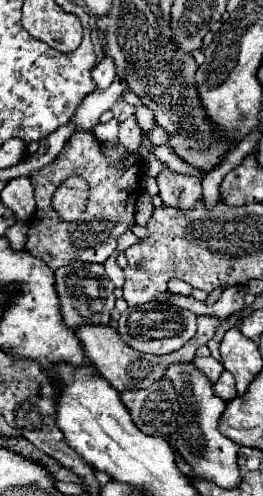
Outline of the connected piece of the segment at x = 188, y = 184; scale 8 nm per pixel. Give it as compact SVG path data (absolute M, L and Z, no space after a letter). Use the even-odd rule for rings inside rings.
M169 167L161 169L157 175L157 185L163 203L171 207L195 207L201 197L201 179L175 173Z

